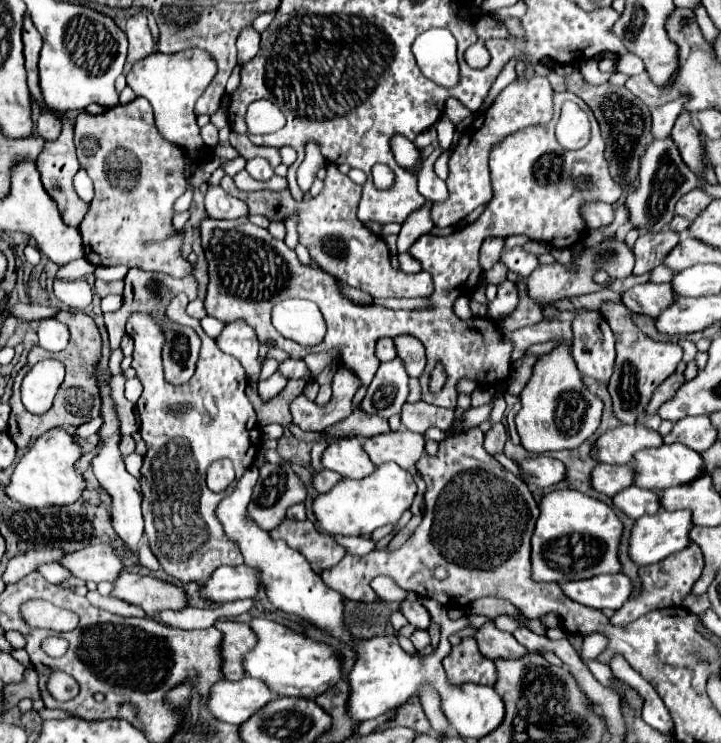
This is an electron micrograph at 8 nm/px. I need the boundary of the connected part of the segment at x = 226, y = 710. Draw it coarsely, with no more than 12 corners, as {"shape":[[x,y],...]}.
{"shape":[[262,679],[220,681],[208,709],[242,725],[278,695]]}

